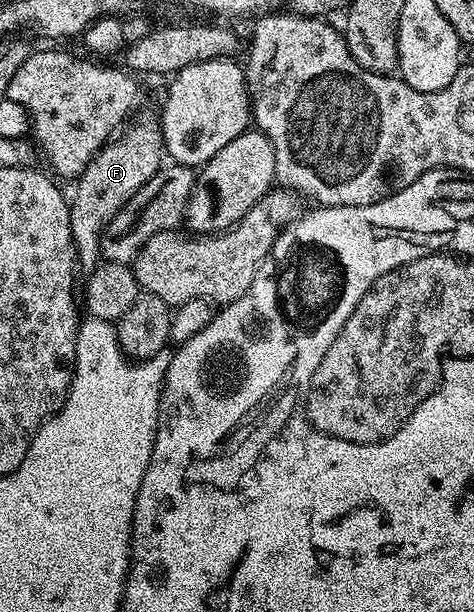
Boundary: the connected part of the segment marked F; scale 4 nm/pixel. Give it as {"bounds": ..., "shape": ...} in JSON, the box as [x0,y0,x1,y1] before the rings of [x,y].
{"bounds":[69,113,164,268],"shape":[[[136,113],[122,127],[118,136],[112,137],[106,146],[103,146],[95,153],[93,160],[85,168],[85,172],[80,174],[74,183],[74,186],[76,185],[75,195],[72,193],[69,198],[69,228],[73,232],[75,257],[80,267],[87,266],[86,268],[91,268],[100,261],[99,237],[103,235],[104,228],[111,223],[113,216],[117,216],[117,212],[121,207],[159,171],[160,166],[164,165],[163,123],[156,115],[154,118],[151,114],[143,113]]]}

